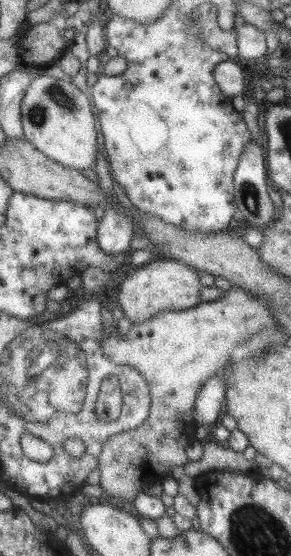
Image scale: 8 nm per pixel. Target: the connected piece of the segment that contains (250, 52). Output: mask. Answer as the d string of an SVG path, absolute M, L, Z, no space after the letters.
M238 21L234 29L237 46L236 59L244 62L247 59L257 59L261 55L267 56L264 33L254 25Z

